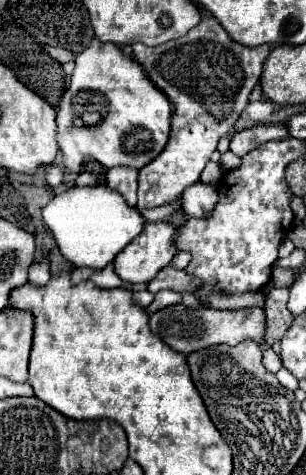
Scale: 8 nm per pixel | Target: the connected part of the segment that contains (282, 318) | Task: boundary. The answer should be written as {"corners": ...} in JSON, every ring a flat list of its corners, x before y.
{"corners":[[272,288,266,296,266,344,272,344,274,340,282,338,286,330,290,328,290,312,286,310,288,302,288,288]]}

